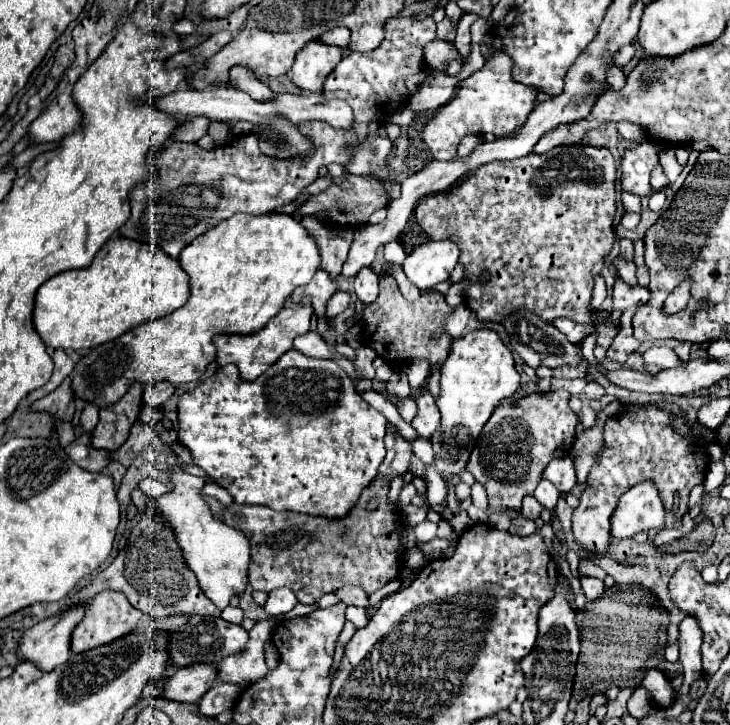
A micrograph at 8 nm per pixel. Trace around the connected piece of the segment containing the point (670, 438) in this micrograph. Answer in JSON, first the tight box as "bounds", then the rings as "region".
{"bounds":[572,405,710,555],"region":[[[648,405],[636,411],[612,415],[604,423],[604,449],[588,473],[580,505],[572,515],[572,531],[576,541],[586,551],[604,555],[610,541],[610,517],[616,501],[622,493],[642,481],[652,481],[656,485],[668,511],[672,511],[674,503],[678,503],[674,517],[682,519],[682,515],[688,511],[688,495],[692,487],[704,481],[708,467],[710,457],[706,447],[692,443],[688,437],[676,433],[672,427],[672,415],[668,411]]]}

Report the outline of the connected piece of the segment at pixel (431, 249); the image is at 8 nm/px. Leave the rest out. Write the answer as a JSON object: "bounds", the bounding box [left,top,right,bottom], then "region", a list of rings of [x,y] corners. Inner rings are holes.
{"bounds":[402,241,458,291],"region":[[[428,241],[418,245],[404,261],[402,269],[408,279],[422,291],[448,281],[458,263],[458,247],[452,241]]]}

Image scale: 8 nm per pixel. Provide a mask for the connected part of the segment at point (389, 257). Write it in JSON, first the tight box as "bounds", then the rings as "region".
{"bounds":[384,241,406,265],"region":[[[392,241],[392,243],[388,243],[384,247],[384,259],[388,263],[398,263],[400,265],[404,261],[404,257],[406,257],[406,253],[404,253],[404,249],[402,249],[402,245],[398,241]]]}

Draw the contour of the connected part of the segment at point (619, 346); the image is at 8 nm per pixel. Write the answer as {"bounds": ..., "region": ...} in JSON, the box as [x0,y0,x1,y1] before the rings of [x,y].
{"bounds":[606,309,642,363],"region":[[[626,309],[622,313],[622,317],[620,317],[620,331],[618,331],[614,343],[610,345],[608,353],[606,353],[608,357],[612,357],[612,359],[616,359],[620,363],[624,363],[628,359],[630,351],[640,351],[640,345],[642,345],[640,341],[636,341],[632,337],[632,323],[630,323],[632,315],[634,315],[634,309]]]}

